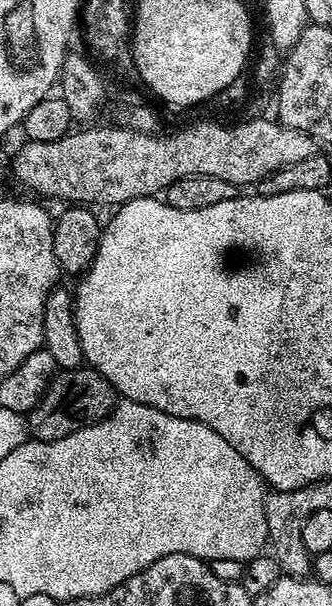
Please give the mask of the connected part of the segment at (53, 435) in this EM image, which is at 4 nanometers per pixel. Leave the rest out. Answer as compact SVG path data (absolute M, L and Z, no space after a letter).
M90 366L68 368L60 371L52 378L51 385L45 390L41 402L37 402L37 406L27 416L27 427L34 439L41 442L53 442L57 438L65 438L85 426L93 426L97 422L101 422L107 416L110 416L116 403L117 393L115 387L100 372L96 372Z

